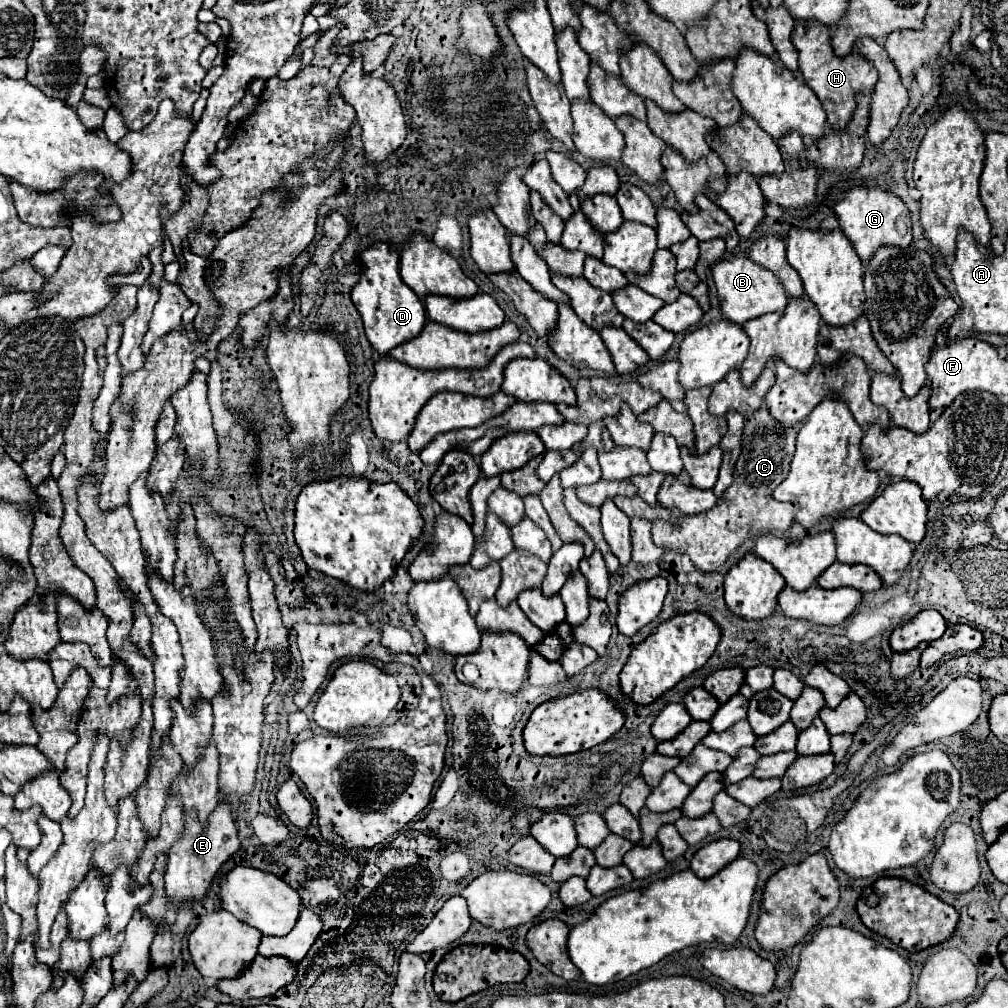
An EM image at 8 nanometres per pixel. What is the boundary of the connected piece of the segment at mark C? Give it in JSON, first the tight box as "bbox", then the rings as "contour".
{"bbox":[653,404,797,572],"contour":[[[763,404],[761,410],[755,410],[755,414],[745,420],[741,454],[735,462],[733,484],[719,498],[717,506],[693,516],[681,514],[677,524],[655,520],[653,542],[667,550],[689,554],[699,570],[713,572],[737,546],[741,546],[749,538],[749,534],[755,536],[765,532],[789,530],[797,514],[797,502],[777,502],[771,494],[789,474],[789,464],[795,454],[795,438],[797,430],[793,426],[783,428]]]}

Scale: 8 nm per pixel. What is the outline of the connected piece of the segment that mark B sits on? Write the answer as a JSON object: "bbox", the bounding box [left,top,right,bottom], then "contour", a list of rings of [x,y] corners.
{"bbox":[711,254,787,324],"contour":[[[745,254],[735,256],[731,260],[719,260],[717,264],[713,264],[711,272],[719,292],[723,316],[735,324],[745,324],[751,318],[757,318],[767,312],[777,312],[787,306],[787,294],[779,278],[767,268],[751,262]]]}

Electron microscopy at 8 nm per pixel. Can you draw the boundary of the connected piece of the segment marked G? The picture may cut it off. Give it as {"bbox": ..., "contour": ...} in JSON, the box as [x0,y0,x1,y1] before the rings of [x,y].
{"bbox":[835,186,913,264],"contour":[[[855,186],[855,188],[847,190],[845,198],[835,204],[835,212],[839,216],[839,226],[841,226],[843,234],[847,234],[847,238],[855,246],[863,264],[871,258],[871,254],[873,254],[873,250],[877,250],[877,246],[883,246],[883,244],[909,246],[911,244],[911,238],[913,238],[911,216],[909,216],[905,202],[899,196],[885,192],[877,186],[873,186],[873,188]]]}

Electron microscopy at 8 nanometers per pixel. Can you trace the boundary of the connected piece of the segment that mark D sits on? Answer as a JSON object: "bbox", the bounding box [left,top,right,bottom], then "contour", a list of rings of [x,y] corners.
{"bbox":[351,242,427,356],"contour":[[[387,242],[373,244],[361,256],[365,262],[365,270],[351,292],[351,300],[363,318],[365,334],[367,334],[371,346],[381,356],[385,356],[391,348],[399,346],[401,342],[405,342],[421,332],[421,328],[427,322],[425,306],[423,306],[421,298],[413,290],[409,290],[409,286],[405,286],[405,282],[401,280],[399,254]]]}

